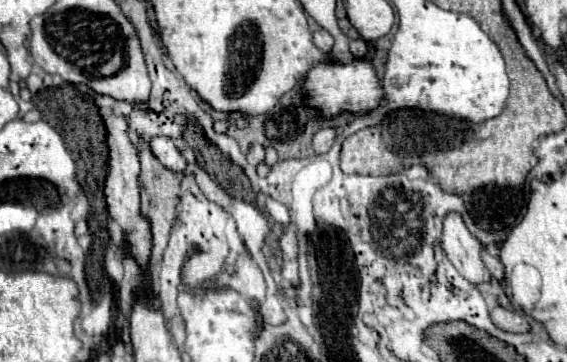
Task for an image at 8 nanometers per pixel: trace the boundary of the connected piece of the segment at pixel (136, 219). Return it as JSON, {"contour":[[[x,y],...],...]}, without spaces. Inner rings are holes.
{"contour":[[[101,109],[101,117],[107,125],[107,145],[109,145],[109,175],[105,181],[105,201],[109,215],[123,227],[125,239],[129,241],[129,253],[137,259],[141,267],[147,265],[151,253],[151,231],[147,221],[139,211],[139,157],[135,145],[127,137],[127,121],[125,117],[113,115],[109,109]]]}

